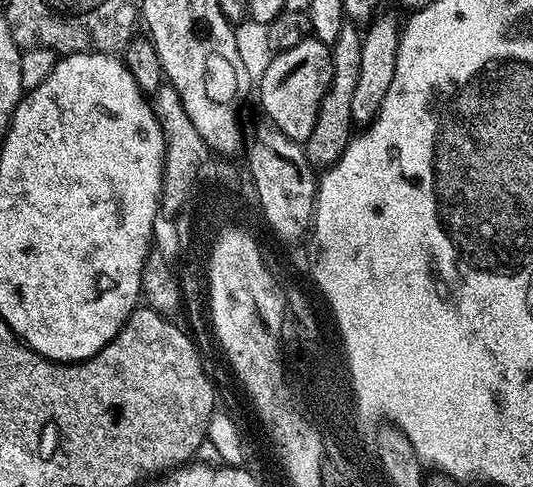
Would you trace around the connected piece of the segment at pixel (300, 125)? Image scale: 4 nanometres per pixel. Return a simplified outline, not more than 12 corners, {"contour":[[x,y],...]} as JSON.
{"contour":[[330,44],[276,52],[264,118],[304,145],[333,76]]}

